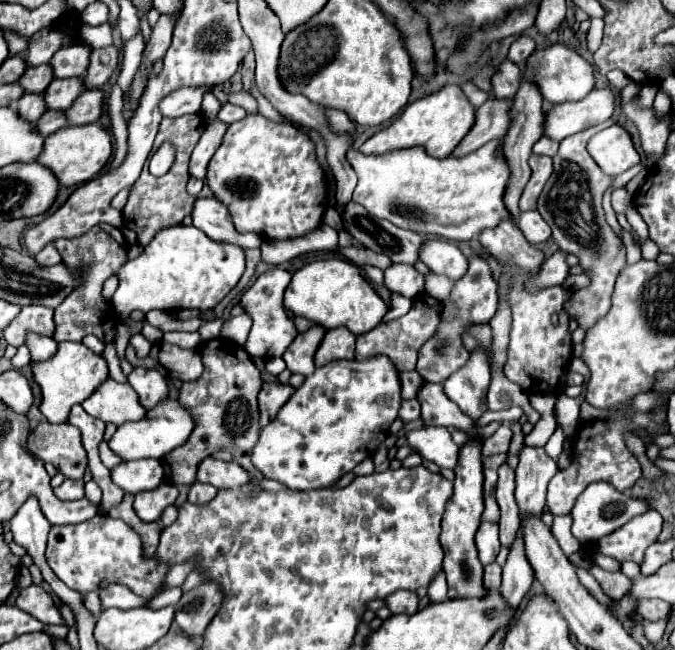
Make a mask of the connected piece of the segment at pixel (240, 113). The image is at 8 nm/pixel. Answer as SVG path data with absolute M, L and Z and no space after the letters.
M225 103L225 105L221 105L221 109L219 109L219 113L217 113L217 119L219 119L219 121L223 121L223 123L233 123L233 121L243 119L245 115L247 115L247 111L245 111L245 109Z

